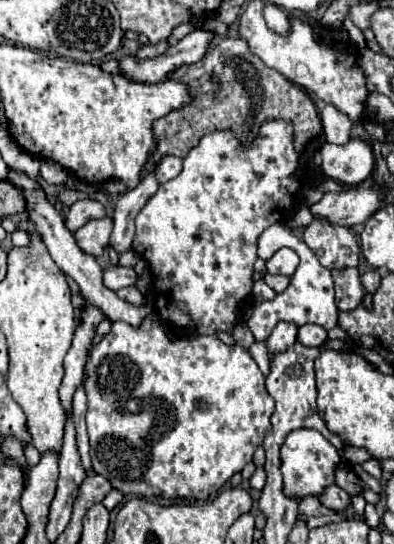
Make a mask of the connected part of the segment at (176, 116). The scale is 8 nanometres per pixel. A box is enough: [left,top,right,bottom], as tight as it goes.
[140,38,322,178]

